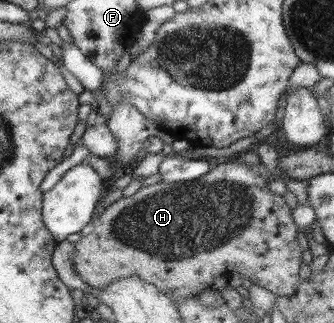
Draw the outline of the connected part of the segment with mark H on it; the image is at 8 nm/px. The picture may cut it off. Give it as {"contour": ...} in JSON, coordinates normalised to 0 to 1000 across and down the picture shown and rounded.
{"contour":[[[701,495],[686,505],[662,505],[632,514],[632,526],[620,539],[557,563],[488,567],[467,563],[443,579],[419,579],[413,591],[392,610],[365,610],[353,622],[332,628],[317,641],[293,672],[296,693],[278,703],[278,712],[257,731],[243,731],[231,749],[219,755],[225,780],[213,802],[219,836],[231,854],[251,870],[263,889],[290,898],[314,892],[320,879],[344,873],[350,861],[374,854],[410,854],[440,876],[452,876],[470,898],[494,910],[512,932],[548,923],[548,916],[590,916],[614,892],[635,889],[644,858],[680,864],[692,842],[710,842],[722,864],[740,861],[751,879],[772,882],[811,901],[838,926],[847,916],[877,913],[898,861],[892,851],[895,824],[901,820],[904,771],[889,752],[889,697],[871,678],[871,653],[853,635],[850,616],[835,604],[820,604],[805,591],[799,557],[775,539],[769,520],[751,520],[734,508],[707,505]]]}

